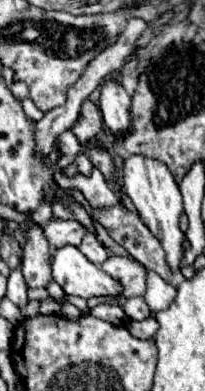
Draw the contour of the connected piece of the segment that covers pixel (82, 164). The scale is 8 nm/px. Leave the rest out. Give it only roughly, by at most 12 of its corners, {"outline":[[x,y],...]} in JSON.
{"outline":[[81,152],[73,158],[65,176],[77,174],[91,176],[91,164],[87,152]]}

